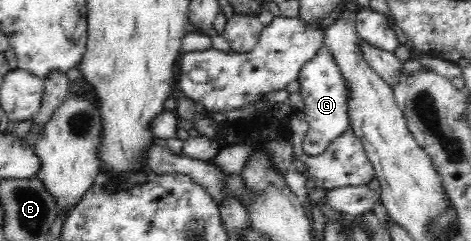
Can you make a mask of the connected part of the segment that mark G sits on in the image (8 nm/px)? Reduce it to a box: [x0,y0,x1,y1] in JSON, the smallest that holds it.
[297,45,349,156]

